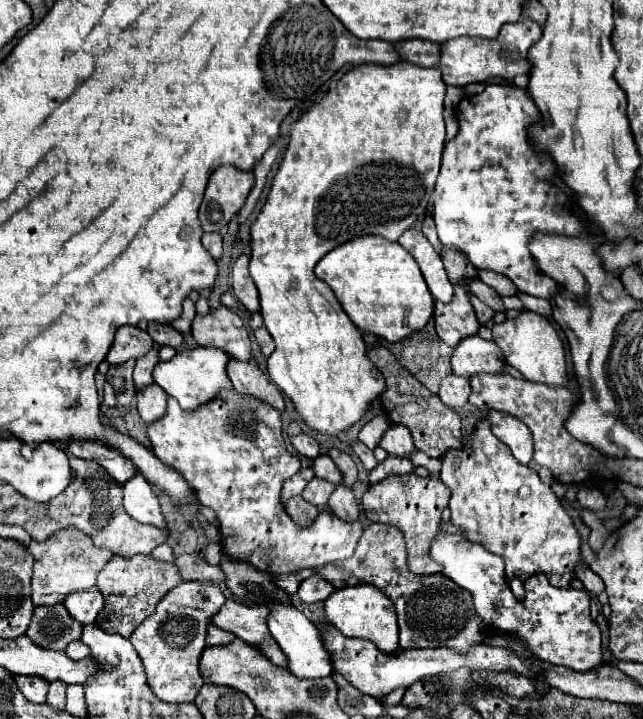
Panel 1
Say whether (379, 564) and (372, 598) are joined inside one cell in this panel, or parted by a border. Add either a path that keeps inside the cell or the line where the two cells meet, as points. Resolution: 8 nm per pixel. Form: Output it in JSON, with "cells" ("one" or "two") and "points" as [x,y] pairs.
{"cells":"two","points":[[335,589],[368,584],[379,589],[388,599],[391,599],[397,612],[399,648]]}

